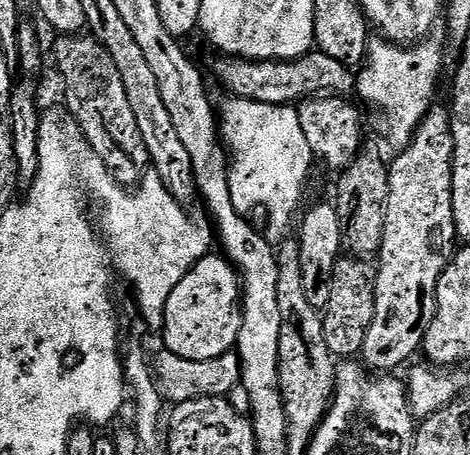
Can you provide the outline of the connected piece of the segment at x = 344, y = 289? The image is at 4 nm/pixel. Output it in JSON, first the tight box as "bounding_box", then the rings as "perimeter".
{"bounding_box":[322,255,376,359],"perimeter":[[[344,255],[332,266],[330,274],[332,282],[328,285],[328,298],[324,301],[324,309],[322,308],[322,320],[326,347],[336,359],[352,359],[359,354],[366,339],[366,331],[372,322],[376,287],[373,274],[370,269],[368,273],[364,265],[367,264],[363,260]]]}

